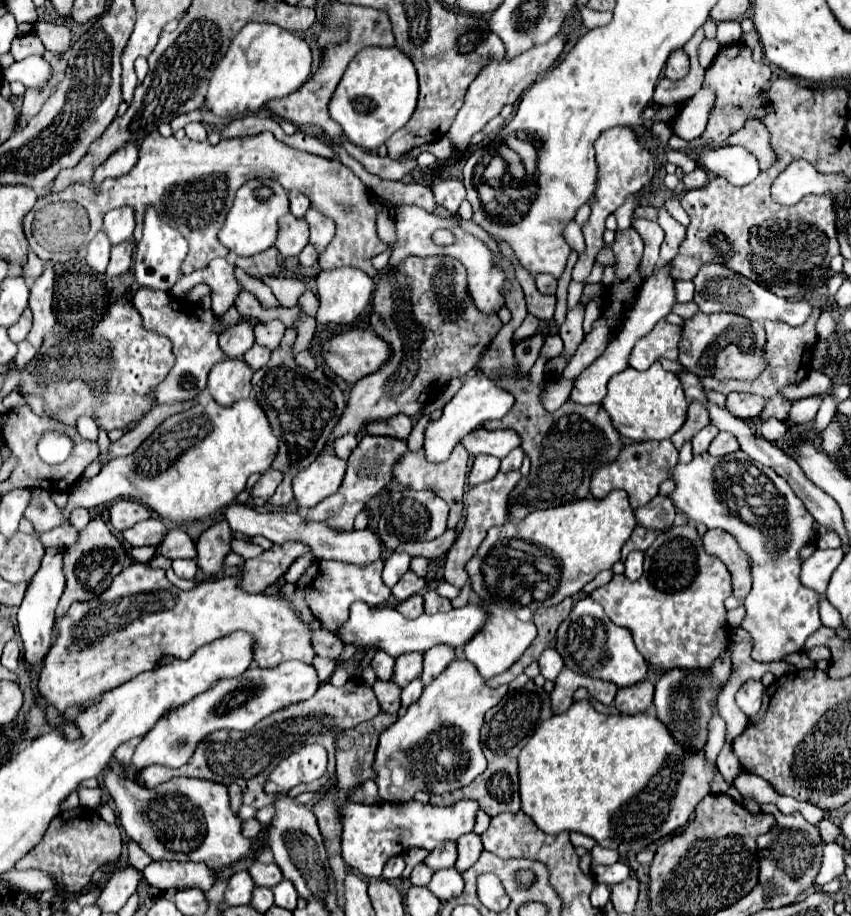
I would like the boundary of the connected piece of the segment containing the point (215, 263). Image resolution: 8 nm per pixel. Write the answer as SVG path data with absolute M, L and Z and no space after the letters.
M212 259L208 267L190 275L182 275L176 287L170 289L170 295L174 299L182 299L198 283L206 283L212 287L212 307L216 315L224 315L240 293L240 287L234 279L234 267L228 263L228 259Z

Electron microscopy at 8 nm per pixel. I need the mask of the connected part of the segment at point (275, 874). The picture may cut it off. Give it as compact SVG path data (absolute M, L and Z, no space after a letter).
M256 861L250 869L250 875L252 875L252 881L258 885L258 887L268 887L272 889L274 885L278 885L284 877L282 877L282 871L276 863L270 863L270 865L264 865L260 861Z

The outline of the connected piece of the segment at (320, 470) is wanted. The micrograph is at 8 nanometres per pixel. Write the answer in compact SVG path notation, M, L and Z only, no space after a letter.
M334 453L318 455L308 469L302 469L294 477L294 497L298 509L310 509L322 499L330 497L340 489L346 473L346 461L338 459Z

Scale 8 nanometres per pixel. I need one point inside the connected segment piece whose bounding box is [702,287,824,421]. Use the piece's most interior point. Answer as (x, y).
(789, 350)

